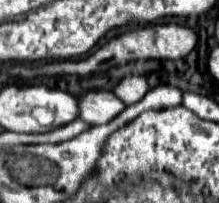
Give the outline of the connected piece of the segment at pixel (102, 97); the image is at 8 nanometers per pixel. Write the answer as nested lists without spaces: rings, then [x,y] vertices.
[[[87,91],[77,97],[77,107],[81,107],[79,117],[83,117],[85,123],[99,125],[111,121],[125,103],[121,103],[111,91]]]

